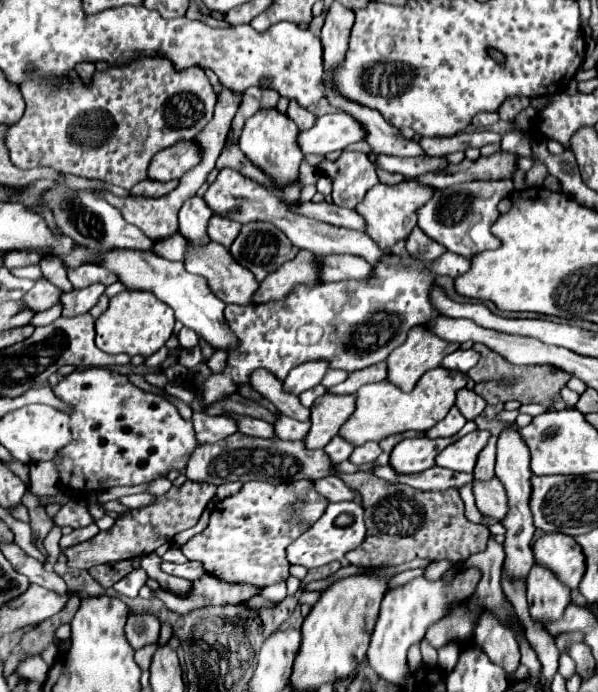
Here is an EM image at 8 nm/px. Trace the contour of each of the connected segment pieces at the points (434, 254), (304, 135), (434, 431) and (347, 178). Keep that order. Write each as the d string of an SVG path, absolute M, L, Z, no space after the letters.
M415 226L415 228L411 230L411 234L407 236L405 248L407 248L407 252L409 252L411 256L421 258L421 260L435 260L435 258L439 258L439 256L445 252L445 248L443 248L441 244L437 244L435 240L423 236L423 230L417 228L417 226Z
M335 112L317 118L311 130L301 132L299 148L303 154L325 156L361 140L365 140L365 128L347 112Z
M453 406L451 410L449 410L449 414L441 420L441 422L437 422L433 428L429 428L425 434L429 436L429 438L441 438L441 436L455 436L463 426L465 426L465 418L461 416L461 412L459 412L459 408L457 406Z
M343 152L335 162L323 160L315 170L333 180L333 204L341 208L355 208L365 192L379 184L375 166L363 152Z

